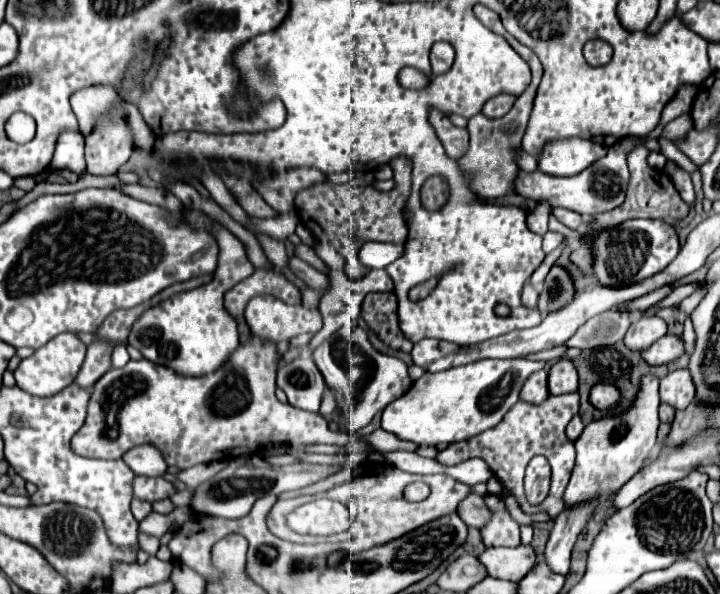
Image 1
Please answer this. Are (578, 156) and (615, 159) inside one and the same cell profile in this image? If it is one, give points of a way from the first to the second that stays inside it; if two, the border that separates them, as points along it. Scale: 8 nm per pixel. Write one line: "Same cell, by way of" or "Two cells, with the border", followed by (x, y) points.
Two cells, with the border (539, 171), (553, 177), (575, 176), (592, 166), (596, 160), (606, 156), (608, 154), (608, 147)

